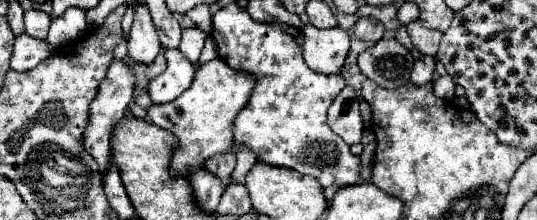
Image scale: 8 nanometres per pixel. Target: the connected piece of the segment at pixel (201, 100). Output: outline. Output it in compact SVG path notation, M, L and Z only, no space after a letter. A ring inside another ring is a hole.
M215 58L207 64L201 64L195 72L191 88L183 92L183 96L175 98L171 104L153 104L147 110L147 118L173 132L179 140L179 148L173 156L173 174L191 174L195 168L203 164L205 158L215 154L223 154L233 146L233 120L247 106L251 92L255 88L255 76L249 72L239 72L229 68L229 64L221 58Z

